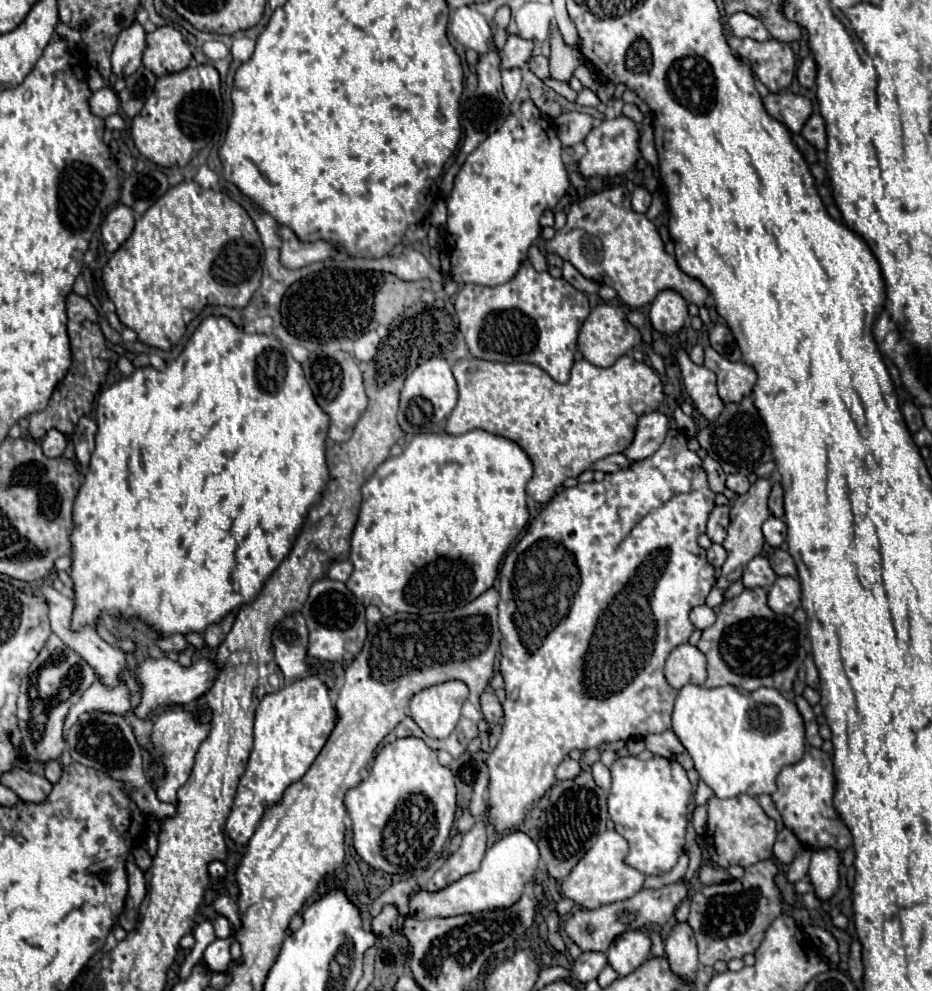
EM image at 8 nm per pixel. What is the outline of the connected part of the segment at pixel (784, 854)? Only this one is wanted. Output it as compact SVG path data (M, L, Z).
M784 826L784 828L778 832L778 840L776 840L776 844L774 844L774 856L776 856L780 862L790 864L790 862L794 860L794 854L798 852L798 848L800 848L800 842L798 842L796 834L794 834L788 826Z

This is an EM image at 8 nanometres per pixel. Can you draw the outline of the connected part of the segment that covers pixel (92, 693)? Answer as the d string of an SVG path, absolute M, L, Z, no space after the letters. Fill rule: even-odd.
M96 674L96 684L92 684L92 688L88 688L82 696L82 700L78 704L74 704L70 708L70 714L66 718L66 728L64 728L64 736L68 734L68 728L78 720L78 716L82 712L112 712L112 714L120 714L124 716L130 710L130 700L128 700L128 692L124 688L124 684L120 682L116 688L108 690L100 677Z

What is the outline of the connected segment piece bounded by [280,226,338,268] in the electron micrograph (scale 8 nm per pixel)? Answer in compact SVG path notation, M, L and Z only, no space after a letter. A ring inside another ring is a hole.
M280 226L280 236L282 236L280 262L286 268L302 268L312 262L334 258L338 254L338 248L326 240L302 242L288 226Z

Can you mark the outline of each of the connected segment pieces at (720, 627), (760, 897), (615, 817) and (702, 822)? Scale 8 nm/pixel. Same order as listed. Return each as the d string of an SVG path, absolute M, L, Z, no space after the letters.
M754 588L754 590L744 590L740 596L726 600L718 612L716 622L702 632L702 638L698 642L698 650L706 656L706 688L716 688L716 686L736 686L746 692L754 692L756 688L770 686L780 690L782 694L792 690L792 682L796 678L796 672L800 664L804 662L806 656L806 646L804 646L804 636L798 630L798 624L790 616L780 616L774 614L768 604L766 604L766 590Z
M764 860L764 862L756 862L756 864L748 866L744 870L744 876L738 880L728 880L722 884L710 884L710 886L704 886L692 894L688 924L692 926L696 942L698 942L700 964L714 966L718 960L728 962L732 958L744 958L746 954L754 954L758 950L758 946L764 940L768 926L772 924L772 920L776 920L782 914L782 892L774 882L776 874L778 874L776 862Z
M620 756L610 766L610 772L609 816L616 824L616 832L624 836L630 846L624 862L644 876L670 872L684 852L684 836L688 826L686 804L692 790L686 770L676 760L666 760L662 756L654 756L650 760Z
M707 806L696 807L693 812L692 825L697 835L702 836L707 827Z

